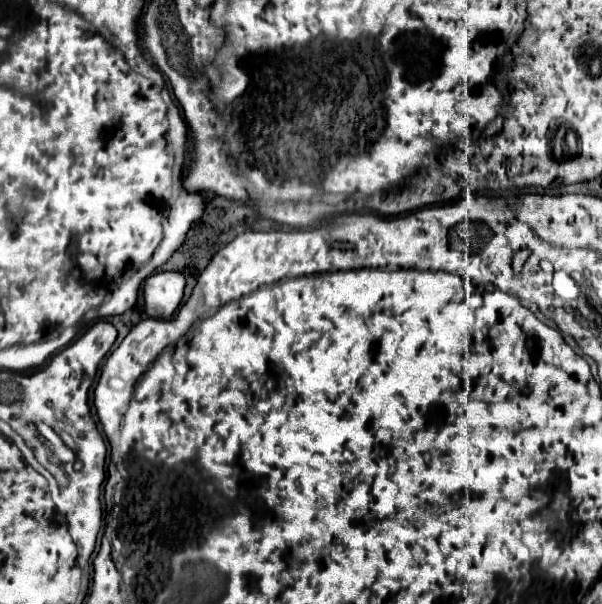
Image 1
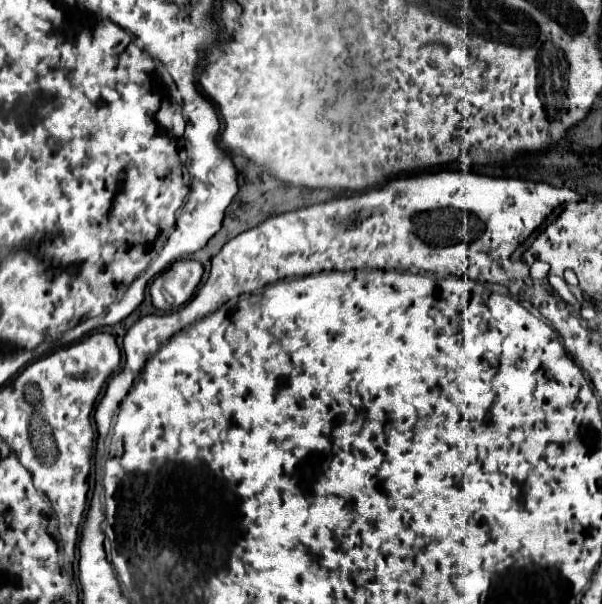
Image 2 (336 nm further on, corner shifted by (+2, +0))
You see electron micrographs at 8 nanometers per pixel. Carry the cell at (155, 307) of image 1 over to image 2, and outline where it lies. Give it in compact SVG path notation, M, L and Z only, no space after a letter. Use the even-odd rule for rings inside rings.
M178 260L164 270L150 286L152 302L158 310L178 310L186 304L202 278L202 264L196 260Z

